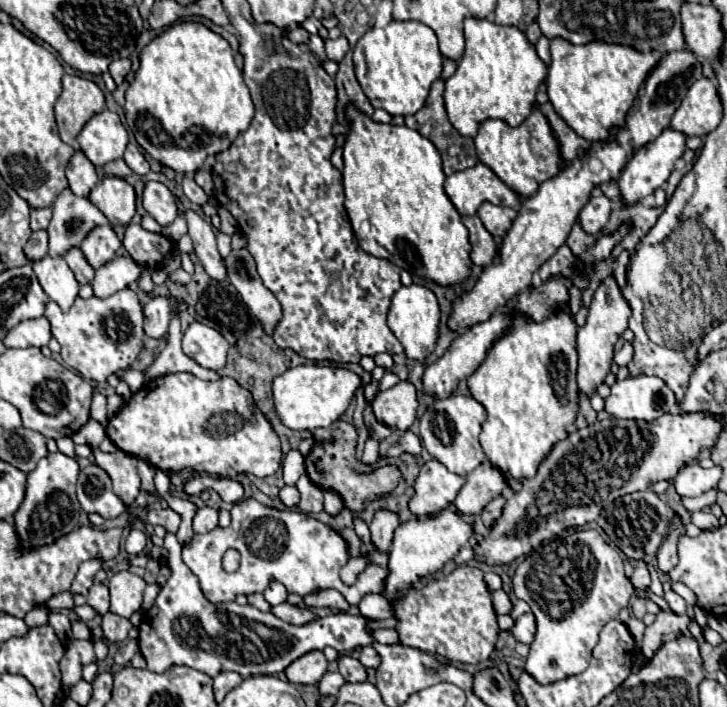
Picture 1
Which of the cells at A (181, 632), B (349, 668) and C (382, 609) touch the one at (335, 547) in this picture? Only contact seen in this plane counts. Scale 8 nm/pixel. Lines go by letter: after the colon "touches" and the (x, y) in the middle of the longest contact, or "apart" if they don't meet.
A: touches (198, 581)
B: apart
C: touches (370, 593)

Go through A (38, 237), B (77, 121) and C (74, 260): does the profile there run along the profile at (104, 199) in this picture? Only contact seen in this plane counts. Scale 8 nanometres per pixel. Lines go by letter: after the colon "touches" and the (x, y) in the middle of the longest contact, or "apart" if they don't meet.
A: apart
B: apart
C: apart

